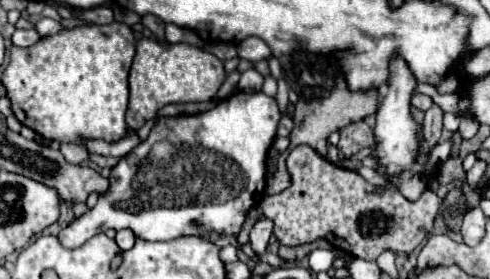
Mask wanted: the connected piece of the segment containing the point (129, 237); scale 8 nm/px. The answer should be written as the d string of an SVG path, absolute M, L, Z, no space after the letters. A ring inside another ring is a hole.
M121 229L121 231L117 231L115 241L117 241L117 245L125 251L125 249L133 247L133 243L135 243L135 233L133 233L131 229Z

